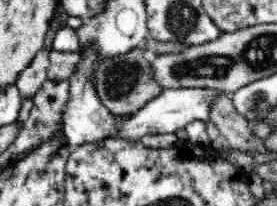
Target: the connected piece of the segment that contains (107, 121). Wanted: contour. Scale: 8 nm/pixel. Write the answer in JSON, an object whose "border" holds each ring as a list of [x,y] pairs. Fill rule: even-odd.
{"border":[[[91,49],[80,51],[80,62],[76,65],[74,75],[70,77],[70,99],[68,99],[63,110],[63,131],[67,137],[67,143],[82,146],[94,141],[120,138],[120,128],[118,128],[119,118],[112,115],[98,99],[94,86],[95,53]]]}

